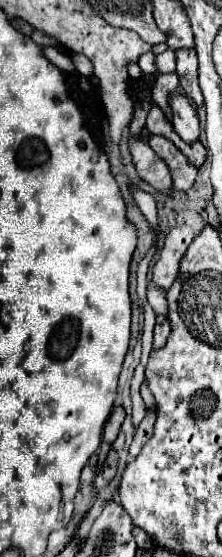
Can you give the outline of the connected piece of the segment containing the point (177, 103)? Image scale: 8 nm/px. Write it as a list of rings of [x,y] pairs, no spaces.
[[[171,94],[171,108],[173,108],[173,126],[175,132],[187,142],[197,142],[199,140],[199,116],[191,104],[189,98]]]

